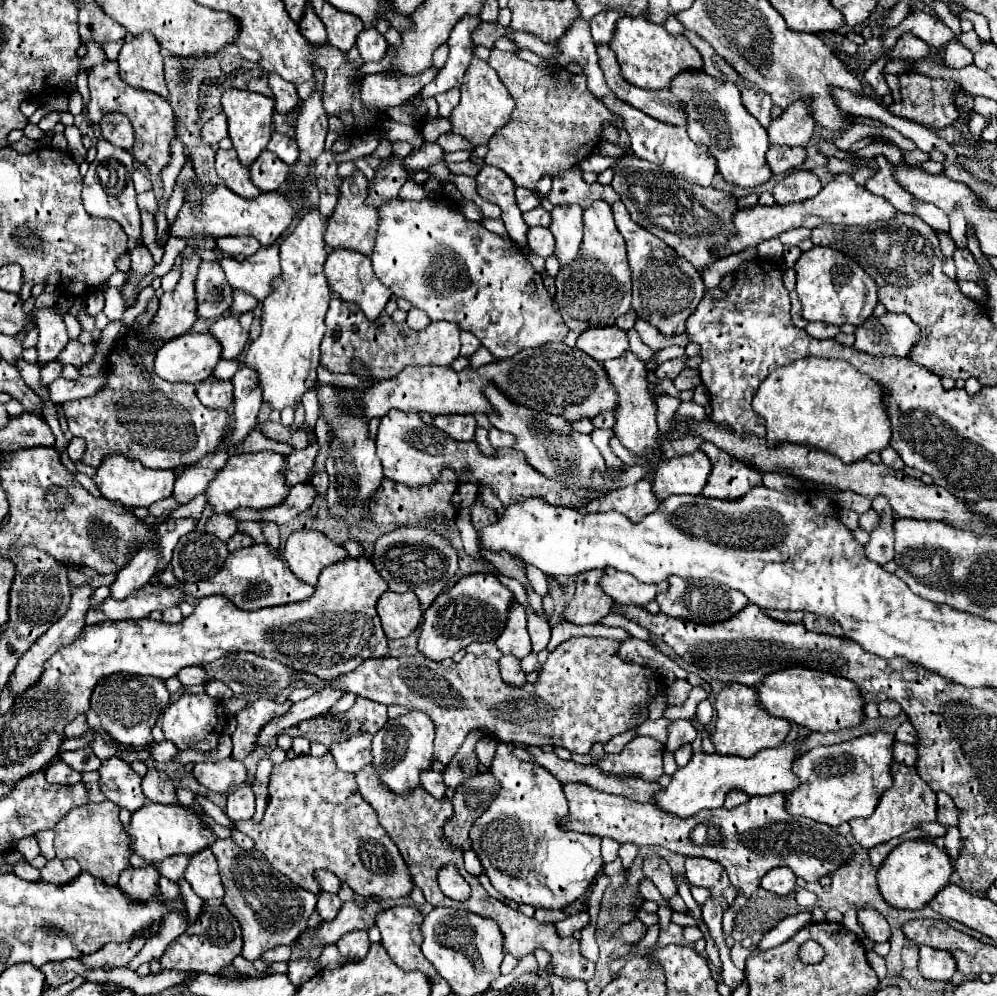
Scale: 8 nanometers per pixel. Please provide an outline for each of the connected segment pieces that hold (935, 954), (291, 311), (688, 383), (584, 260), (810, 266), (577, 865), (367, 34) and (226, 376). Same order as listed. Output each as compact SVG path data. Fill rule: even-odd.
M920 946L918 970L928 980L950 980L956 972L956 960L946 950L932 950L930 946Z
M312 208L294 232L280 244L282 278L276 280L272 294L262 302L262 334L246 352L244 364L258 374L264 402L282 412L286 406L296 408L304 392L316 386L316 368L320 366L320 342L324 338L324 316L330 302L330 288L324 276L324 232L326 218Z
M686 368L680 372L680 376L674 380L674 386L678 390L694 390L700 384L700 374L696 368Z
M596 200L590 208L584 210L584 240L580 244L580 254L570 262L570 266L562 266L556 276L556 296L554 296L560 314L570 330L584 332L588 328L598 326L612 326L616 324L616 318L624 316L630 310L630 268L626 258L626 244L622 234L618 232L612 208L604 200Z
M814 246L804 252L796 262L796 292L802 304L802 318L808 322L828 322L828 324L854 324L862 326L874 312L878 304L878 286L876 282L848 256Z
M499 743L490 765L490 772L501 786L496 802L472 824L470 842L480 858L490 884L508 900L516 904L528 904L532 908L562 910L580 898L602 866L600 838L580 832L570 832L560 826L560 820L568 813L568 803L560 781L542 766L519 760L512 752L513 744Z
M364 28L358 34L356 46L358 46L360 58L364 62L368 62L368 60L370 62L380 62L386 56L386 50L388 50L388 44L386 44L384 36L376 28Z
M232 358L232 362L220 360L212 376L214 378L220 378L220 380L230 380L238 370L240 370L240 358Z

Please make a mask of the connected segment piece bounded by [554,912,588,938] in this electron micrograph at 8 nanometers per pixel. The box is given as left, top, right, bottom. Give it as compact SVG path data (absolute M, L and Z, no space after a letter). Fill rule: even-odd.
M580 912L580 914L576 914L576 916L564 918L562 922L556 922L554 926L556 926L556 932L566 938L566 936L572 936L574 932L582 930L586 924L588 924L588 912Z

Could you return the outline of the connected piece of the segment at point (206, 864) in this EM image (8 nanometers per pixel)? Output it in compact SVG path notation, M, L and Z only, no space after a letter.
M210 848L190 856L190 862L186 868L186 880L202 900L222 900L224 896L218 864Z

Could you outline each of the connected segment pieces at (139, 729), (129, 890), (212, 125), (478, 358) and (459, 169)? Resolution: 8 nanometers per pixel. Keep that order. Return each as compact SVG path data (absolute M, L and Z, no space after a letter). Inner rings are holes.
M110 674L102 678L90 698L90 706L102 720L102 730L112 734L120 744L128 746L148 746L152 742L152 726L156 724L160 710L166 706L170 692L162 678L136 676L136 674Z
M156 866L126 868L120 874L118 886L120 890L124 890L124 894L128 894L128 898L134 898L136 902L146 902L148 898L152 898L158 878L160 878L160 872Z
M220 112L218 116L214 116L212 120L208 120L202 128L202 138L208 142L208 144L214 144L214 142L220 142L222 138L228 136L228 130L226 130L226 116Z
M480 346L480 348L469 357L469 360L470 366L474 368L479 368L483 365L497 361L484 346Z
M466 160L466 162L454 162L454 164L450 164L450 170L456 172L456 174L470 174L470 176L476 176L478 170L480 170L480 166L478 166L476 162L472 162L472 160Z

